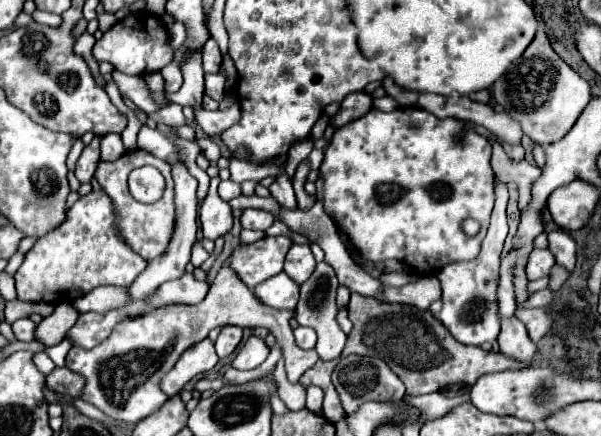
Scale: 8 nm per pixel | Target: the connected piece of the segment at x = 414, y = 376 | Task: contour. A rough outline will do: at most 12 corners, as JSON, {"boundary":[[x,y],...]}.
{"boundary":[[351,294],[343,354],[409,396],[523,368],[459,344],[431,312]]}

